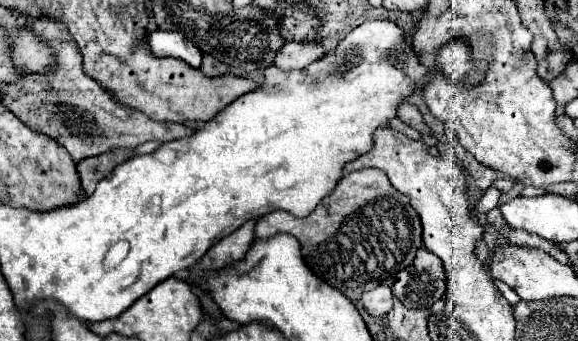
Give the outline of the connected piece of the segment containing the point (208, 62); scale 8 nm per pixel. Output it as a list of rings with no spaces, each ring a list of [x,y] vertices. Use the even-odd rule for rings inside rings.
[[[209,53],[203,55],[203,63],[199,69],[205,73],[205,77],[221,77],[221,75],[229,73],[229,67],[225,63],[217,61],[215,57],[211,57]]]

